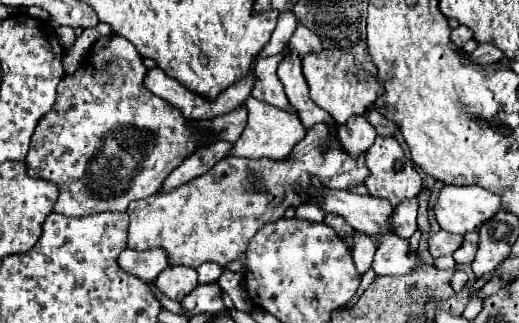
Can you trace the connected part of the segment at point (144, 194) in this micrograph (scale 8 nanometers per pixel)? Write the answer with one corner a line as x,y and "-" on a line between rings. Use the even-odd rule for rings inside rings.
108,36
108,44
104,48
100,48
98,52
88,52
86,58
82,60
82,64
78,66
78,70
74,74
68,74
60,80
58,84
58,96
56,96
56,102
54,106
50,108
50,112
38,122
38,128
32,136
32,142
30,142
30,150
28,150
28,156
26,156
26,170
28,170
28,176
32,178
40,178
40,180
48,180
48,182
54,182
58,186
58,202
54,206
54,212
58,214
64,214
64,216
90,216
90,214
98,214
98,212
124,212
128,208
128,204
132,200
140,200
140,198
148,198
152,194
156,194
160,188
162,188
162,182
166,180
166,176
182,164
184,158
188,158
188,154
194,154
200,146
212,142
218,138
216,132
212,130
200,130
192,120
186,120
178,108
174,108
172,104
168,106
168,102
164,98
158,98
154,96
146,86
144,86
144,78
148,74
148,68
144,66
142,62
142,56
138,54
136,46
122,38
122,36

